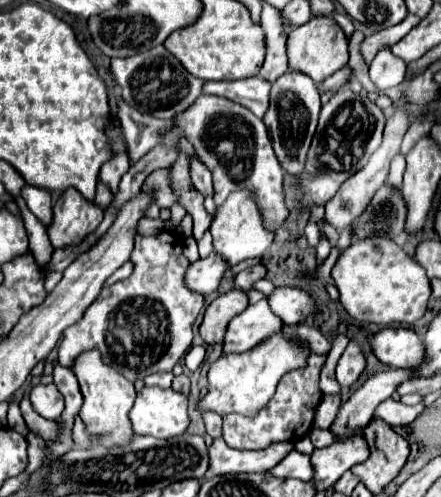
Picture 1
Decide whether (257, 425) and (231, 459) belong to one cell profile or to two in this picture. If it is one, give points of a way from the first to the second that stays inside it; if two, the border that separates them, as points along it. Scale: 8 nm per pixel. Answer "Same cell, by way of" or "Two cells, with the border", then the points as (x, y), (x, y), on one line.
Two cells, with the border (221, 437), (224, 437), (228, 446), (238, 450), (261, 450), (272, 442), (277, 441), (291, 440), (295, 442)

